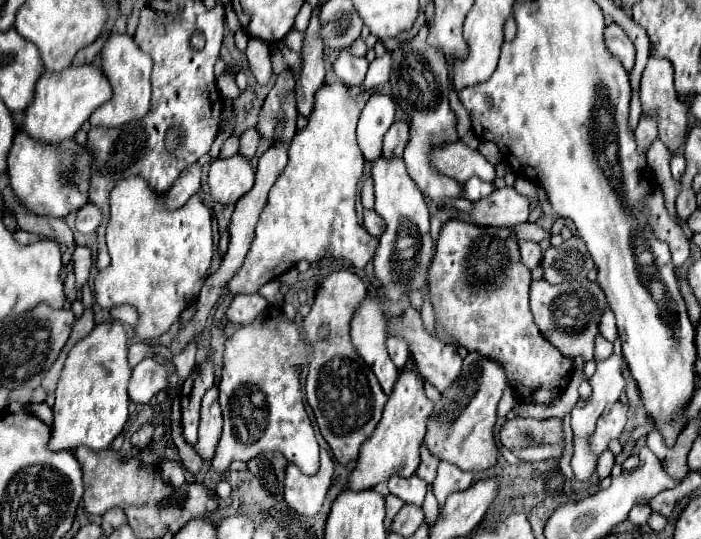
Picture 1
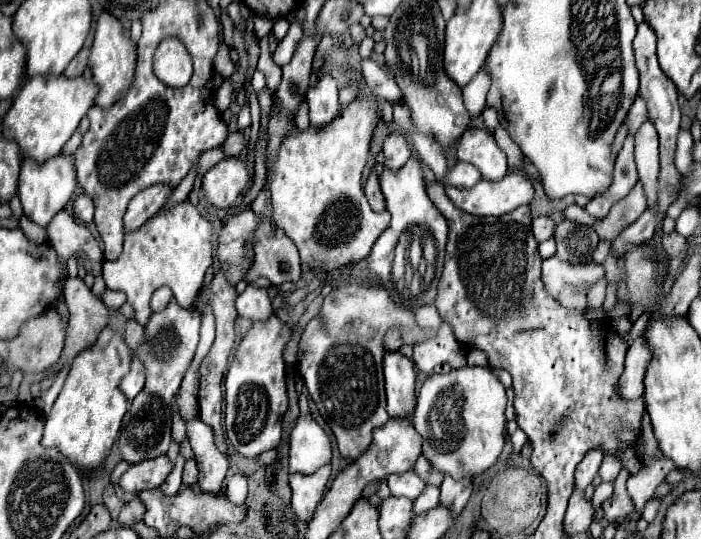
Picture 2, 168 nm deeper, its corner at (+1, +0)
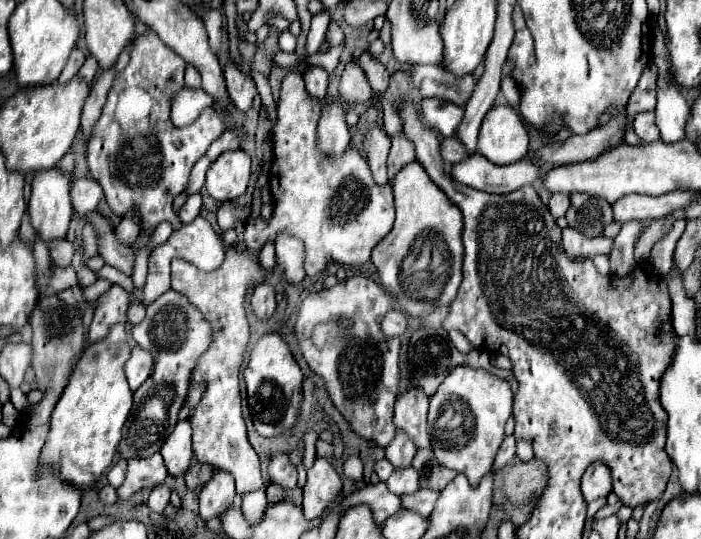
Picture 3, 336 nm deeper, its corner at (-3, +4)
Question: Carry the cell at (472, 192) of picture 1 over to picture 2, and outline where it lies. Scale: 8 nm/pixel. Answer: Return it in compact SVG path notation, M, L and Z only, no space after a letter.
M457 163L453 169L447 171L447 185L453 185L457 189L471 189L471 185L477 185L481 179L481 173L467 163Z

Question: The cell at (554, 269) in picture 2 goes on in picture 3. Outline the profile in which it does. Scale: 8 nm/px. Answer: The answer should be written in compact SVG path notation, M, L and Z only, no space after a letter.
M565 227L563 229L563 247L567 251L569 257L573 259L593 259L599 253L609 253L613 247L613 239L605 237L605 235L597 235L597 237L587 237L585 233L573 229L573 227Z

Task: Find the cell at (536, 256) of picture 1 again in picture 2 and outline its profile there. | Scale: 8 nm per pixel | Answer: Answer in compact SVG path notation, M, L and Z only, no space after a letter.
M541 215L541 217L535 217L533 223L531 223L531 231L533 231L533 237L537 243L543 243L545 239L549 239L553 235L553 219L547 217L547 215Z

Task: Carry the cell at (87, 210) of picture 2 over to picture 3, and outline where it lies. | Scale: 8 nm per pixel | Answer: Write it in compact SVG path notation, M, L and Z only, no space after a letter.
M83 177L83 179L73 179L71 181L71 199L75 211L85 217L87 213L95 211L99 201L103 199L103 189L95 179Z

